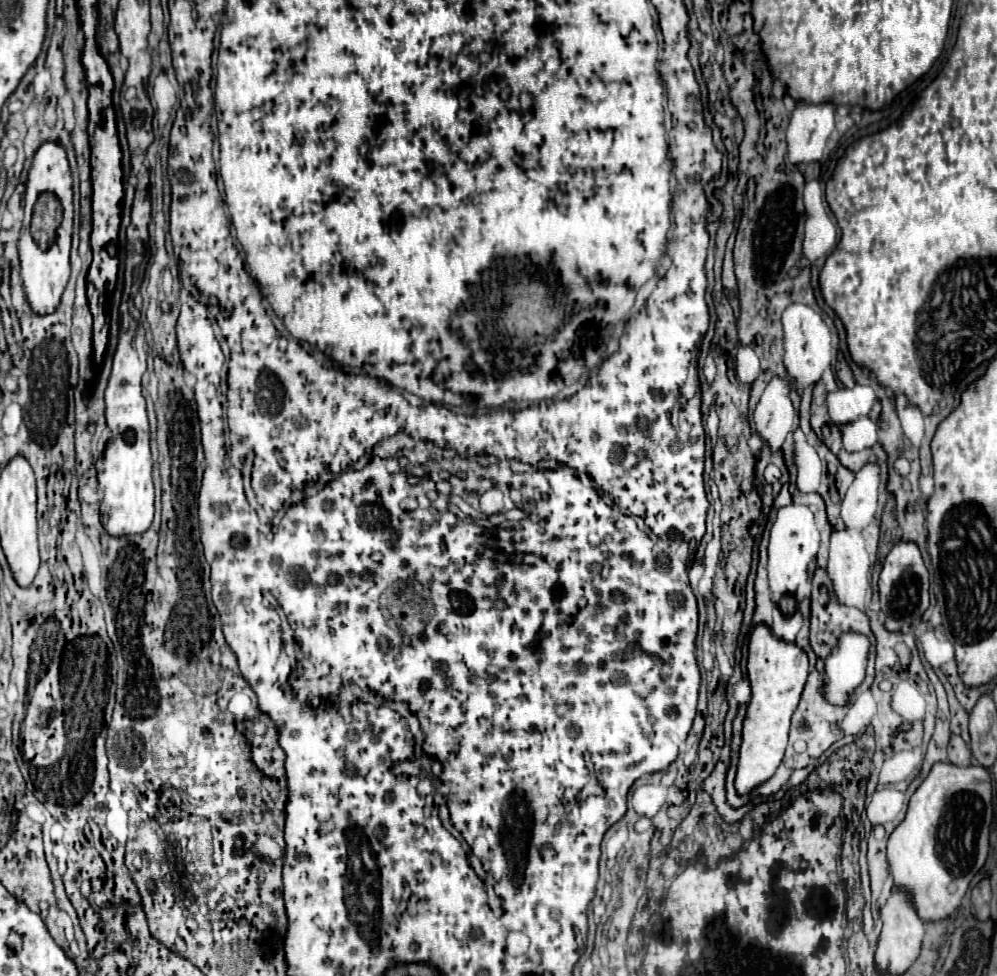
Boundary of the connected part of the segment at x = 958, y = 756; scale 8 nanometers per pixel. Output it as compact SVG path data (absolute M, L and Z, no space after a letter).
M951 736L949 740L949 762L955 766L973 766L971 748L963 742L961 736Z

